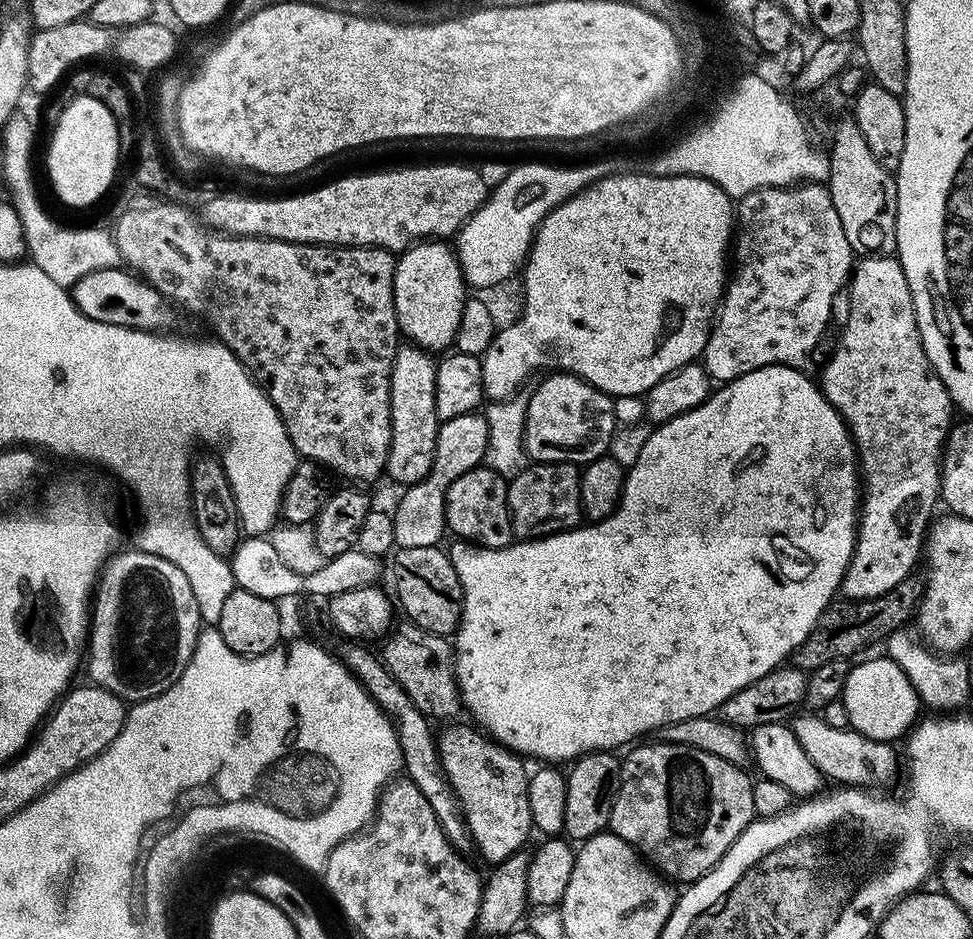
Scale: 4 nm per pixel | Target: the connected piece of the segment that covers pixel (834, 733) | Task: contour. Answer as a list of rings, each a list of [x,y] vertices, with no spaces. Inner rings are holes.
[[[797,715],[797,720],[791,721],[790,727],[802,750],[806,750],[806,758],[818,766],[821,776],[829,781],[836,780],[832,782],[840,786],[855,786],[865,790],[875,789],[875,784],[891,785],[897,779],[896,756],[892,753],[891,743],[864,737],[849,726],[829,724],[823,715],[808,715],[812,716]]]

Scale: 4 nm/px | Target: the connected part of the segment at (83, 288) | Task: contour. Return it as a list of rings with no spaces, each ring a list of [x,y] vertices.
[[[120,266],[96,269],[78,278],[76,284],[70,288],[70,295],[76,304],[76,309],[86,314],[86,318],[94,318],[98,322],[114,326],[164,330],[172,320],[172,312],[168,309],[170,304],[165,296],[147,280]]]

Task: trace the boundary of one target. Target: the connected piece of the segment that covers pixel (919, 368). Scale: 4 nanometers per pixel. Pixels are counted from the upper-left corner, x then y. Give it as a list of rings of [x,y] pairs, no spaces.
[[[892,254],[863,257],[851,273],[851,288],[848,321],[844,324],[840,345],[833,350],[824,368],[824,377],[819,377],[818,383],[824,397],[844,419],[848,435],[856,446],[862,495],[856,545],[840,583],[840,592],[846,600],[865,600],[894,590],[894,586],[913,575],[912,567],[921,563],[922,547],[934,516],[932,507],[941,499],[940,470],[944,441],[954,424],[954,405],[946,386],[926,358],[916,321],[916,307],[899,259]]]

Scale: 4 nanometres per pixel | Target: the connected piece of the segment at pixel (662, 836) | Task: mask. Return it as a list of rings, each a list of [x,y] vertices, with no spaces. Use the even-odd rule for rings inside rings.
[[[648,742],[637,743],[631,749],[633,752],[628,757],[623,757],[620,782],[616,785],[616,796],[612,799],[608,828],[636,849],[645,861],[655,865],[665,877],[673,881],[684,880],[683,882],[702,878],[752,823],[754,813],[749,805],[752,802],[753,781],[744,777],[743,767],[736,767],[700,749],[688,745],[644,743]]]

